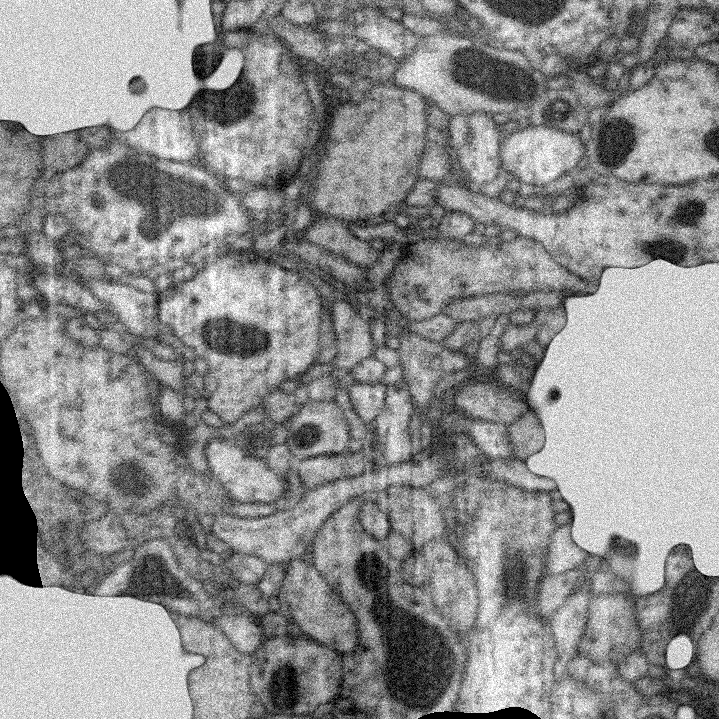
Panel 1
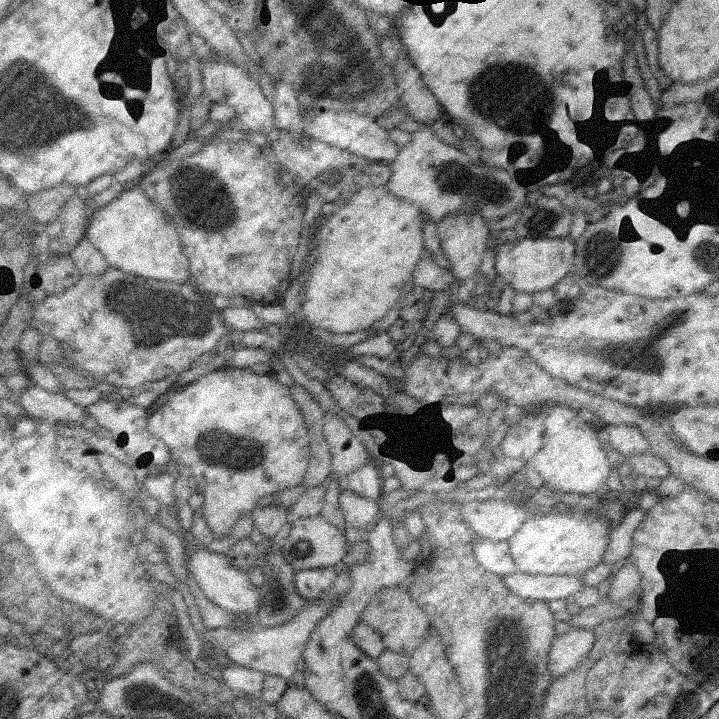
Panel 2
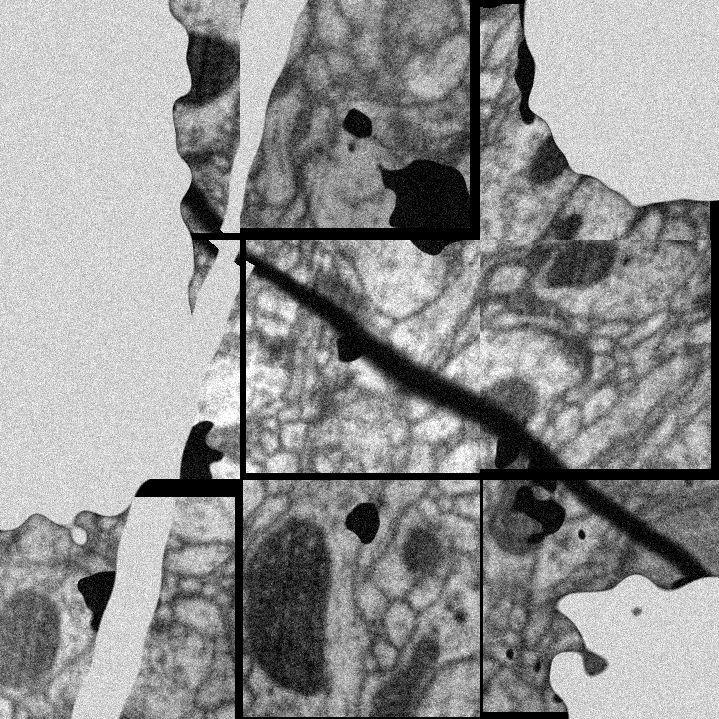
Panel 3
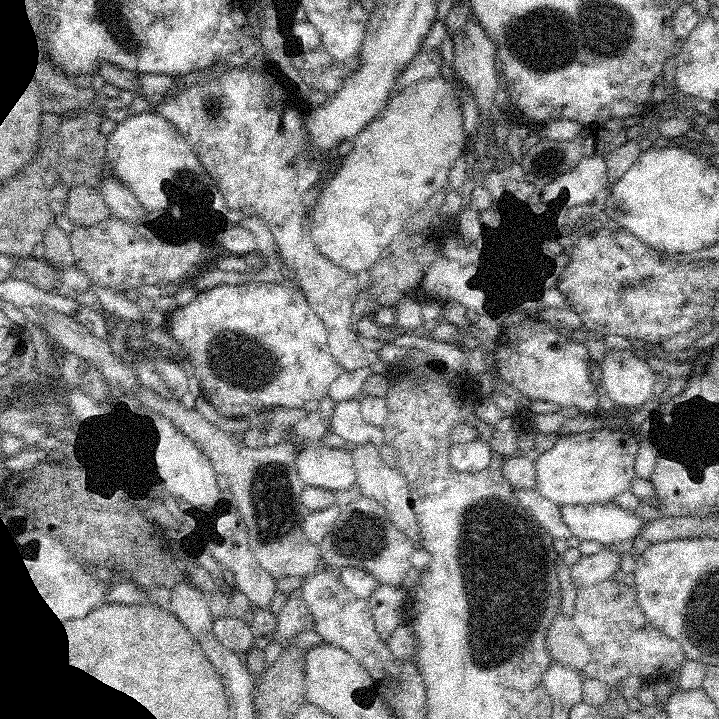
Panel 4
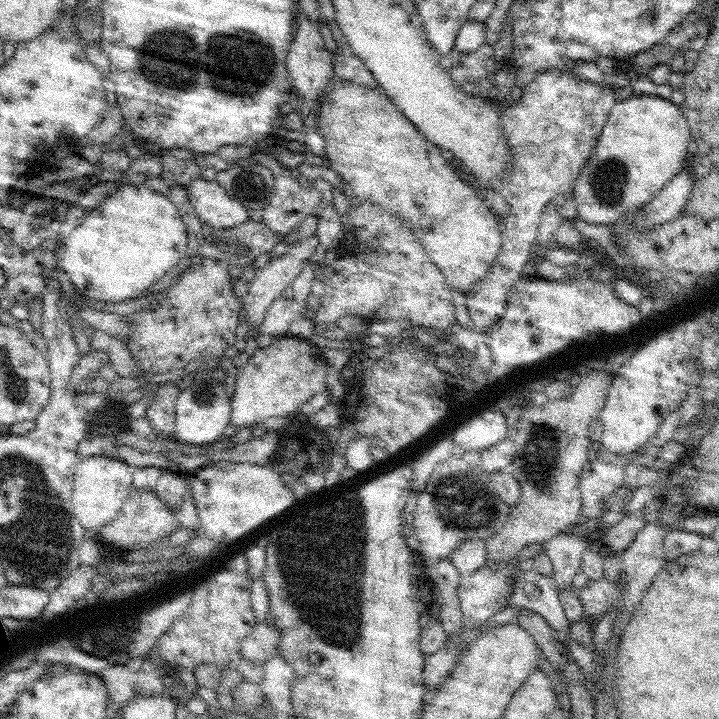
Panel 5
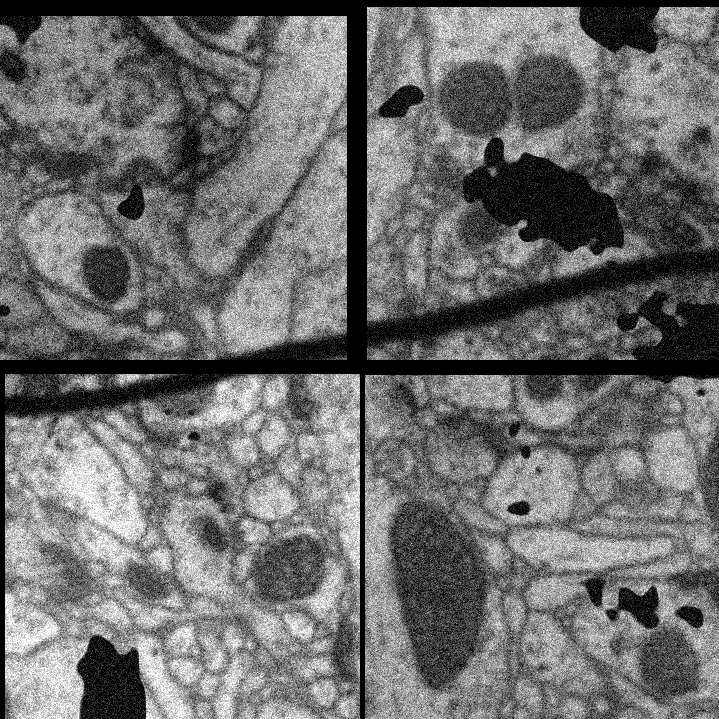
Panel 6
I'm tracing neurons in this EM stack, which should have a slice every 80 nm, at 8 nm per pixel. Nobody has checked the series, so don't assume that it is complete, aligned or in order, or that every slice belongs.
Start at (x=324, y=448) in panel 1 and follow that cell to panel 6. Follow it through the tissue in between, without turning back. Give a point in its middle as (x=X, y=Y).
(x=268, y=498)

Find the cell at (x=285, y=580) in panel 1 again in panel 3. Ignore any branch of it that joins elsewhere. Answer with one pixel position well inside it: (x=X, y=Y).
(x=447, y=708)

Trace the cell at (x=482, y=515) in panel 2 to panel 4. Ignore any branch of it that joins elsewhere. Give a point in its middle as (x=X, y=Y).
(x=516, y=467)

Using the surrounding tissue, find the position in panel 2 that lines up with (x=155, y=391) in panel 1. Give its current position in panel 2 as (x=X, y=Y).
(x=146, y=508)

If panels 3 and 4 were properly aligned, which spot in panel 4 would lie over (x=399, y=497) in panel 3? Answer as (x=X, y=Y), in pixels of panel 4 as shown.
(x=389, y=491)

